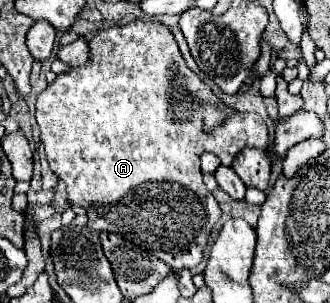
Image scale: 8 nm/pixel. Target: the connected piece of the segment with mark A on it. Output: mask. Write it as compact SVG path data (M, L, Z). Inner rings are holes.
M133 20L127 26L121 28L109 28L109 30L101 30L99 34L93 36L93 40L89 42L89 64L81 66L81 68L71 68L69 74L61 74L57 76L57 82L53 82L51 86L47 86L45 92L41 92L41 96L37 98L37 124L41 128L41 138L43 138L43 148L45 148L45 156L49 162L49 168L53 170L53 174L63 180L67 184L67 192L69 192L69 200L73 206L83 206L87 210L89 222L87 226L93 228L95 232L113 232L123 236L125 240L145 248L147 252L153 252L153 256L157 256L159 260L167 262L173 270L183 270L183 268L195 268L201 260L203 260L203 250L207 246L207 238L209 232L213 228L213 224L221 218L221 208L215 200L211 200L209 190L205 188L203 180L201 180L201 154L203 152L213 152L221 158L221 162L231 162L233 156L237 156L237 152L241 152L243 148L251 146L251 148L269 148L269 138L267 138L267 126L265 122L257 116L257 114L245 114L245 112L237 112L235 116L227 118L221 126L217 126L213 132L203 132L203 122L201 122L201 112L195 110L197 104L201 100L213 102L213 104L223 104L223 100L205 84L201 82L201 78L197 74L193 74L179 48L177 42L173 38L173 34L169 32L167 26L159 24L159 22L143 22L143 20Z

